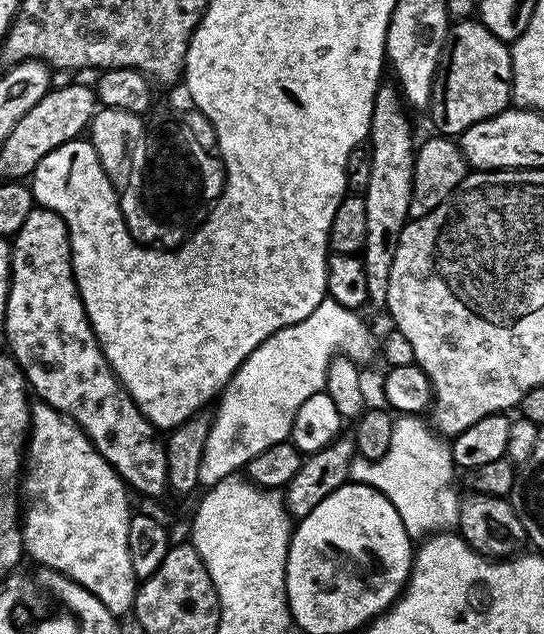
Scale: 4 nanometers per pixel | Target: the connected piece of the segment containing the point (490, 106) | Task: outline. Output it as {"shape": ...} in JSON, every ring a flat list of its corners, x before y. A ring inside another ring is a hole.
{"shape":[[456,20,449,25,448,38,444,42,444,51,440,57,440,63,436,69,436,79,432,85,432,101,430,111,432,110,432,122,436,125,435,129,445,136,458,136,470,128,470,124,478,124,478,120,486,120,490,116,500,114,503,110,509,109,512,102,512,52,509,43,498,40,479,20]]}

